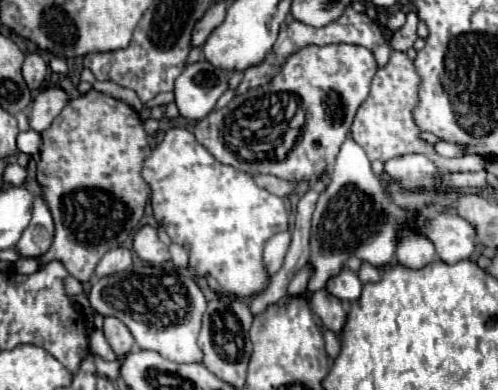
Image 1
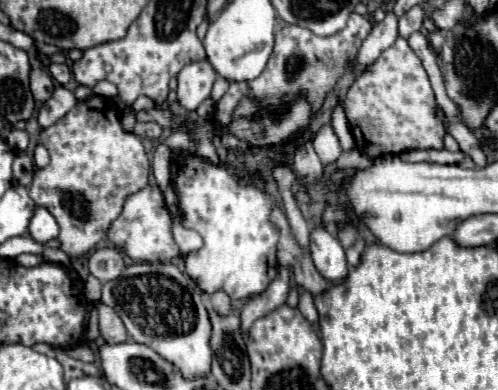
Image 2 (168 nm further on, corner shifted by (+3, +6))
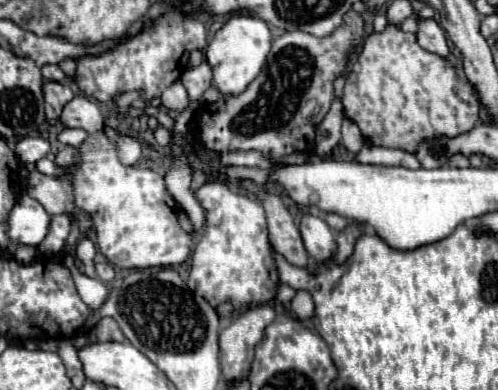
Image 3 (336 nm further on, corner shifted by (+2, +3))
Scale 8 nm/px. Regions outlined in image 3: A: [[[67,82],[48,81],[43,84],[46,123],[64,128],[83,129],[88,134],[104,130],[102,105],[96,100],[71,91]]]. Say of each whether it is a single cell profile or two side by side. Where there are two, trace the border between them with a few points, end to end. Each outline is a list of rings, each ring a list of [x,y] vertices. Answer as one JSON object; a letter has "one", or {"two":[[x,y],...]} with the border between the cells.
{"A":{"two":[[77,95],[62,108],[59,124]]}}

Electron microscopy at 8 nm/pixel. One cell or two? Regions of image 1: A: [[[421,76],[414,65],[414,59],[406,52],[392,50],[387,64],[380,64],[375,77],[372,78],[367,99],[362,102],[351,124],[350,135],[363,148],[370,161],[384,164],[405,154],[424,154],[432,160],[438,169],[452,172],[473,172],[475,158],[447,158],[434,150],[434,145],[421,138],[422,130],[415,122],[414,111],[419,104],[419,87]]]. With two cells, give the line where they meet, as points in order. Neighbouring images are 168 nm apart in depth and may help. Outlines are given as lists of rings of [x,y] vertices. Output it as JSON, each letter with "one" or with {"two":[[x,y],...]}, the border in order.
{"A":"one"}

